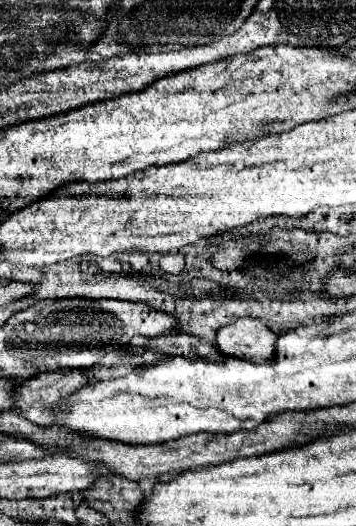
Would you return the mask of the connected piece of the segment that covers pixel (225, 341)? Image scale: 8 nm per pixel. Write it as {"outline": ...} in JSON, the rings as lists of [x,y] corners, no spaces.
{"outline":[[[241,317],[217,329],[217,347],[225,355],[235,355],[251,363],[269,363],[275,353],[277,335],[259,319]]]}

